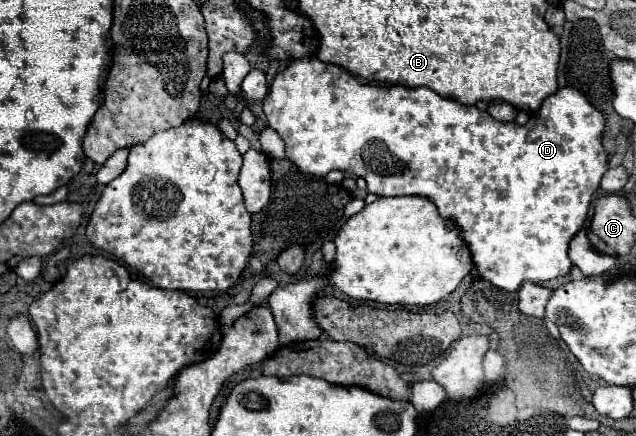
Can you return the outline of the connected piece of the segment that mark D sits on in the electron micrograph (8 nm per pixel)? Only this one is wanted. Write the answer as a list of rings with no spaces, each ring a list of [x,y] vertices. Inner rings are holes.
[[[301,57],[299,61],[289,59],[289,65],[285,71],[277,73],[275,81],[271,83],[269,95],[263,101],[263,113],[267,119],[267,125],[283,139],[285,143],[285,155],[287,159],[301,171],[301,173],[311,173],[317,177],[325,177],[329,171],[343,171],[343,173],[353,173],[357,177],[363,177],[367,181],[367,191],[375,193],[379,197],[395,197],[395,195],[423,195],[435,201],[439,213],[443,217],[449,217],[453,221],[457,221],[457,227],[461,229],[461,237],[467,241],[471,255],[473,255],[473,263],[479,271],[479,275],[487,281],[491,281],[493,285],[497,285],[499,289],[505,291],[517,291],[525,281],[531,283],[543,283],[561,275],[567,275],[571,269],[571,259],[569,259],[569,241],[575,237],[575,233],[583,227],[583,221],[587,219],[589,213],[589,205],[591,199],[599,187],[599,181],[607,169],[607,153],[603,149],[601,143],[601,135],[603,135],[603,127],[605,127],[605,119],[601,115],[601,111],[597,111],[587,99],[585,95],[581,95],[577,89],[573,87],[563,87],[557,93],[553,93],[551,97],[547,97],[541,105],[541,109],[525,123],[525,125],[517,125],[517,123],[501,123],[495,121],[493,117],[489,117],[487,111],[479,111],[477,107],[469,107],[469,105],[461,105],[459,101],[453,99],[445,99],[441,95],[437,95],[435,91],[427,89],[427,87],[403,87],[403,85],[369,85],[369,83],[361,83],[357,81],[349,71],[345,71],[343,67],[335,65],[335,63],[325,63],[317,57]]]

